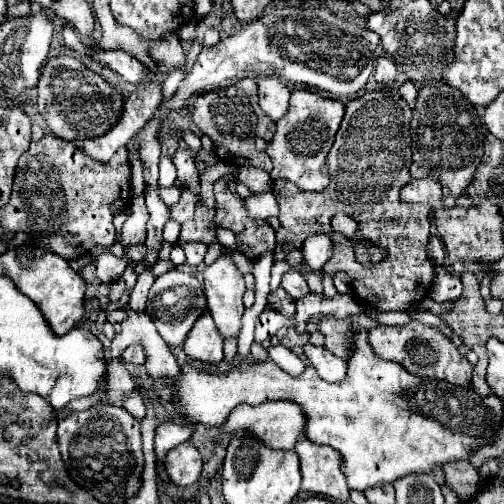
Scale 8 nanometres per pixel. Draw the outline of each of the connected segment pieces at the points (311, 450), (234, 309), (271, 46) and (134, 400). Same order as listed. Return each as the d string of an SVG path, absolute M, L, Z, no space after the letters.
M303 438L297 442L295 452L301 460L301 490L315 492L335 502L349 500L349 486L347 478L343 476L343 462L339 452L327 446L313 444L311 440Z
M217 258L205 268L205 296L207 308L223 338L237 338L243 316L243 274L235 268L231 258Z
M275 6L273 10L265 12L261 18L251 22L247 28L239 30L235 36L229 36L215 46L205 46L187 78L179 84L173 100L169 104L161 104L155 112L153 120L147 122L147 126L127 144L129 154L141 152L143 158L143 178L145 178L145 200L149 210L149 222L147 222L147 258L145 262L151 266L157 262L157 252L161 248L161 234L165 222L169 216L169 206L159 196L159 156L161 146L157 142L159 132L159 120L169 116L171 110L179 110L185 100L193 94L201 94L207 90L225 88L225 84L241 80L245 76L265 74L265 76L277 76L283 82L293 84L305 84L319 90L333 92L333 98L343 96L357 96L359 90L367 84L367 78L373 72L373 64L377 60L375 50L379 46L379 36L355 22L349 22L347 18L337 16L329 6Z
M133 392L129 398L125 398L123 406L125 406L127 412L131 412L137 420L141 420L141 418L145 416L145 404L143 404L143 398L141 398L137 392Z

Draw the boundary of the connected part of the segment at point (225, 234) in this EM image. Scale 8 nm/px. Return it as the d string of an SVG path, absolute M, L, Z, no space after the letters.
M224 228L217 229L217 236L219 241L229 250L231 249L232 252L238 252L239 248L235 242L235 236L233 232Z

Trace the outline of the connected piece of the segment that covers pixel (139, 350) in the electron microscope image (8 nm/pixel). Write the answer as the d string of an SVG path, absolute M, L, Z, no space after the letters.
M131 344L131 346L127 346L125 350L123 350L123 354L121 354L121 360L125 362L125 364L143 364L145 362L145 354L143 354L143 346L139 346L139 344Z

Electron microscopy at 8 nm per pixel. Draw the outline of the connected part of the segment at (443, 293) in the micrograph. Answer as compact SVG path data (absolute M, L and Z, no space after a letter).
M443 266L435 268L435 280L433 280L433 288L431 288L431 298L435 302L443 302L443 300L459 300L463 292L463 284L459 280L459 276L449 274Z

